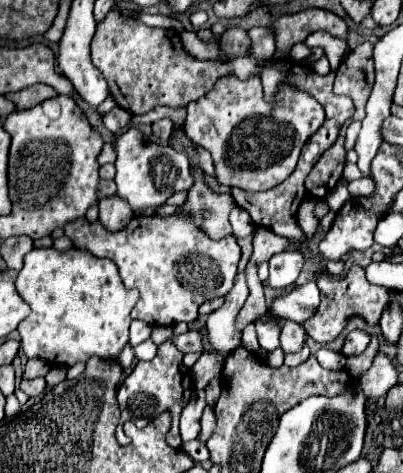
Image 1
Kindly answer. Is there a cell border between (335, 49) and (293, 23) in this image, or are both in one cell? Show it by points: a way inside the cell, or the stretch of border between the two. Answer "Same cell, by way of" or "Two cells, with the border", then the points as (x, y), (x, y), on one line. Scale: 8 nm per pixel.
Two cells, with the border (304, 43), (304, 40), (306, 40), (306, 38), (312, 32), (317, 31), (327, 32), (328, 34), (335, 36), (336, 38), (346, 41)

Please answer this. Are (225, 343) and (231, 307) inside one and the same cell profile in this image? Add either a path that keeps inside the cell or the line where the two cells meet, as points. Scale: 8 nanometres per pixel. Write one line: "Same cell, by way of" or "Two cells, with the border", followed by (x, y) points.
Same cell, by way of (221, 325)

